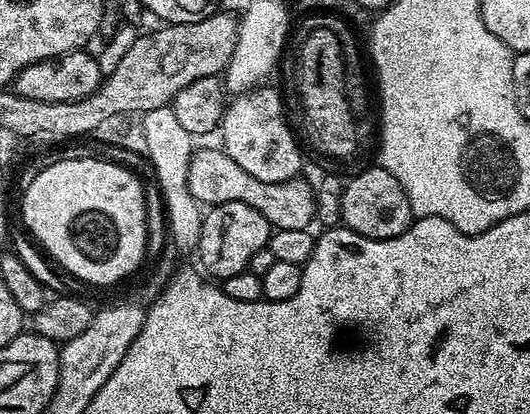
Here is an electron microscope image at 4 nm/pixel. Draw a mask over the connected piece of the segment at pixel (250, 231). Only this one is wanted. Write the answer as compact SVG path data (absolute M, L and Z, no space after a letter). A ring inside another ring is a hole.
M225 202L219 206L209 207L202 219L202 231L196 247L198 258L202 261L201 269L214 280L236 276L249 267L256 252L267 249L271 233L270 222L264 220L264 216L260 216L260 212L256 212L256 208L248 204Z

